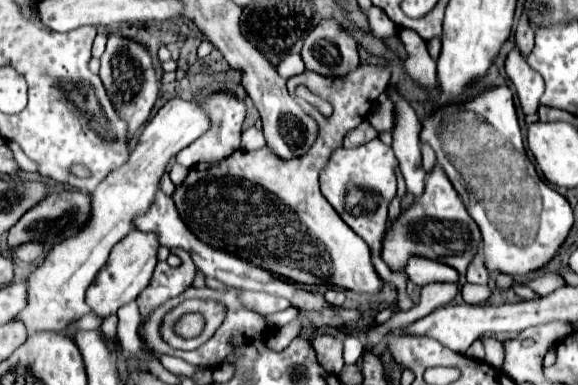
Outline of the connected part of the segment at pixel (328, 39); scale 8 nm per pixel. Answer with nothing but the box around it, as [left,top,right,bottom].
[301,17,359,77]

